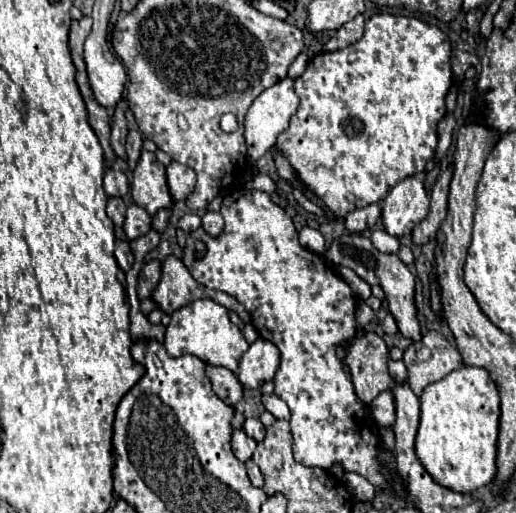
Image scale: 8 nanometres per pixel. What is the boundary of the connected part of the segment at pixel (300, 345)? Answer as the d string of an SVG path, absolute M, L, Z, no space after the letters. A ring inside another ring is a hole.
M234 191L224 197L220 211L226 221L224 231L218 237L208 235L202 227L192 231L186 239L182 263L198 283L224 291L242 303L244 309L252 315L252 323L258 335L266 341L272 341L280 349L280 367L274 375L274 393L290 407L292 413L290 431L294 439L294 459L306 467L332 469L332 465L340 465L346 473L354 471L366 477L376 489L386 491L390 487L390 477L384 475L384 469L394 473L394 453L382 447L378 425L372 421L368 405L358 399L350 373L344 371L340 359L336 357L336 345L354 337L358 329L354 317L358 299L354 297L354 291L340 275L336 275L324 255L312 253L298 243L298 231L294 229L292 219L280 205L272 201L266 191ZM198 239L202 239L208 249L202 261L192 257L194 243Z

